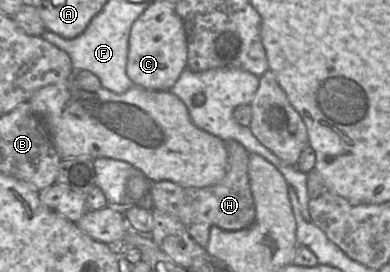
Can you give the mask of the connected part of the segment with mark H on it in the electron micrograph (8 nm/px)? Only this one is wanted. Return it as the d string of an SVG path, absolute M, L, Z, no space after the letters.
M223 140L227 150L227 166L223 179L217 184L203 187L183 187L171 181L151 184L150 193L154 208L176 218L183 223L191 238L206 248L210 229L217 226L224 230L241 230L255 221L256 209L248 176L249 153L236 140Z

